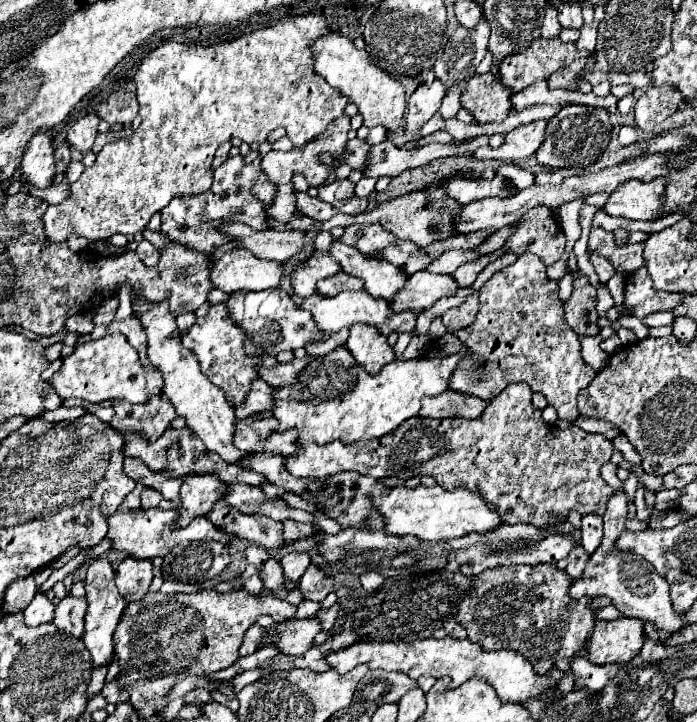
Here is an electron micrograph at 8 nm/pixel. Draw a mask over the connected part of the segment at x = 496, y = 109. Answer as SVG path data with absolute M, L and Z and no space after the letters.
M488 72L488 74L482 74L482 76L476 74L476 76L468 82L468 86L466 86L460 102L462 102L462 106L476 118L478 124L504 122L504 120L508 118L508 114L510 114L510 90L508 90L494 74L490 74L490 72Z

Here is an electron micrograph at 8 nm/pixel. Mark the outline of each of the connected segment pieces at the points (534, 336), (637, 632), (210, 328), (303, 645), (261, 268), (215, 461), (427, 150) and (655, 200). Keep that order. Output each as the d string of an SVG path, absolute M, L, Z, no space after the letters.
M522 254L514 264L498 270L480 288L478 298L480 310L476 314L474 324L454 332L452 336L444 334L442 338L436 338L436 344L432 340L424 350L424 356L448 356L450 350L468 350L470 354L464 356L464 360L458 364L458 370L452 376L452 390L472 394L482 400L492 400L508 384L526 382L532 388L532 392L540 392L546 396L548 404L556 408L560 418L574 422L580 414L576 408L576 396L582 388L586 388L592 382L596 372L590 364L584 362L580 354L578 334L564 320L564 304L558 298L558 282L546 276L546 266L542 264L542 260L538 260L538 256L534 254Z
M634 618L598 620L588 646L588 660L594 664L624 664L632 660L644 644L644 622Z
M216 304L212 306L212 310L204 316L198 318L196 324L190 328L190 332L184 336L190 338L186 344L198 358L202 374L220 390L224 390L226 400L230 402L230 406L236 408L236 404L242 404L246 392L250 392L250 384L254 380L260 378L260 368L270 368L274 364L278 364L276 358L268 356L268 358L248 358L242 350L242 342L244 342L244 332L242 328L238 328L230 316L228 316L228 308L224 304Z
M306 618L306 620L292 620L286 624L278 624L270 628L276 636L272 642L268 640L260 640L260 646L268 646L274 644L278 646L278 650L282 654L290 654L290 656L300 656L306 650L310 650L314 646L314 638L316 634L322 630L322 622L318 618Z
M232 250L222 260L214 262L210 272L212 282L226 294L238 290L272 290L280 288L284 278L284 266L270 260L258 260L250 252Z
M168 428L164 432L164 436L160 436L160 440L156 440L154 444L148 444L140 434L132 434L132 432L126 432L126 442L124 442L124 454L126 456L136 456L140 458L150 470L170 470L174 472L174 476L188 476L188 474L216 474L222 482L238 482L238 484L250 484L250 486L260 486L264 484L264 476L256 474L256 472L250 472L238 464L226 464L218 454L210 452L204 448L202 440L198 440L198 436L194 436L188 428L182 428L182 430L172 430Z
M481 135L460 142L448 142L448 144L426 144L422 148L398 148L390 140L384 140L382 144L372 146L370 150L370 162L364 170L364 176L398 176L404 170L424 166L436 158L446 158L446 156L456 156L456 154L470 154L478 146L489 144L490 136Z
M654 178L650 182L626 180L620 184L602 206L610 216L624 216L630 220L656 220L662 212L662 192L666 180Z

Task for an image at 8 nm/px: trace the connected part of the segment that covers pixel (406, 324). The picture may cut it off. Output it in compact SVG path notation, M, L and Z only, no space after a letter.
M400 312L400 314L394 314L390 320L386 320L384 326L380 326L378 330L388 336L390 332L412 332L412 324L416 322L416 314L414 312Z

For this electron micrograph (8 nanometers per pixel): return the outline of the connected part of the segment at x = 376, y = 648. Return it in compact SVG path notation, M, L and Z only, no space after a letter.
M450 636L444 640L436 640L436 638L416 640L410 644L408 642L356 642L356 644L344 648L340 652L326 656L326 660L340 674L346 674L348 670L358 666L360 662L366 662L370 668L380 668L386 672L398 670L398 672L408 674L414 680L418 680L424 674L430 674L434 678L448 676L450 683L447 689L457 688L462 682L466 682L470 678L482 678L484 682L488 682L496 690L496 694L502 702L518 702L518 704L524 704L532 698L538 698L544 692L548 692L550 688L556 688L558 682L566 676L558 668L552 668L546 676L540 676L534 672L530 662L514 650L484 652L482 646L476 642L454 640Z

